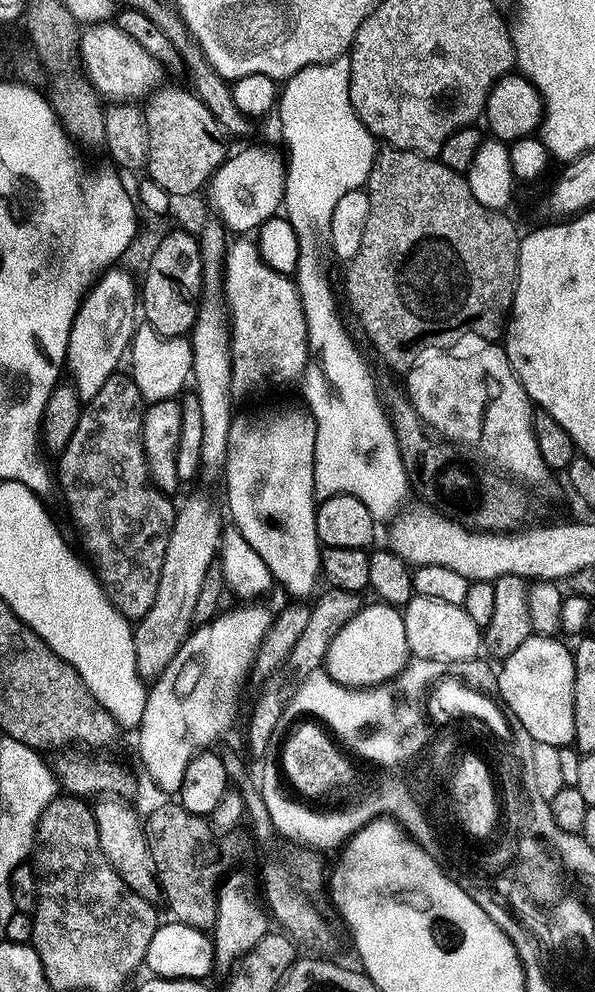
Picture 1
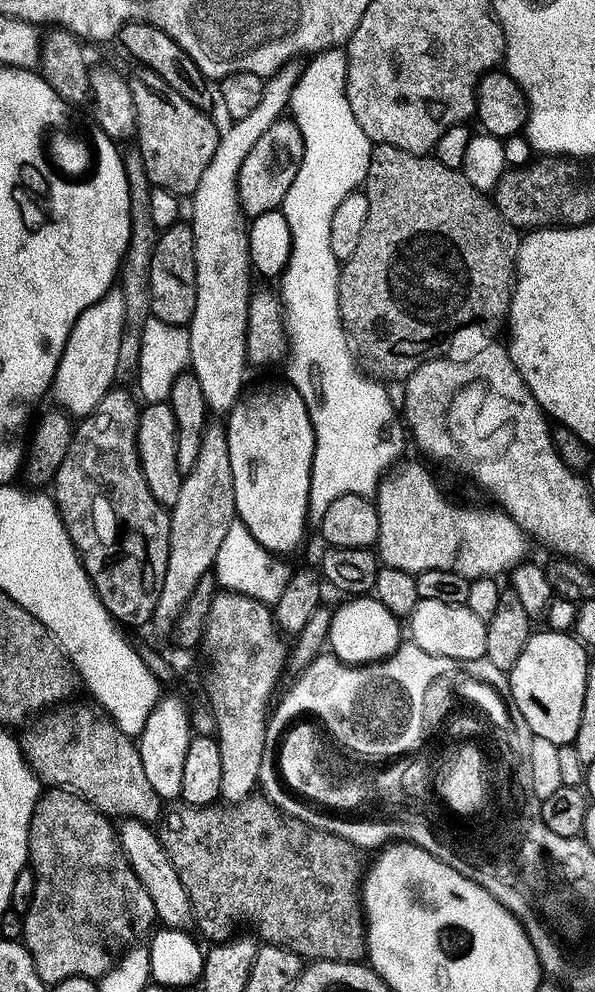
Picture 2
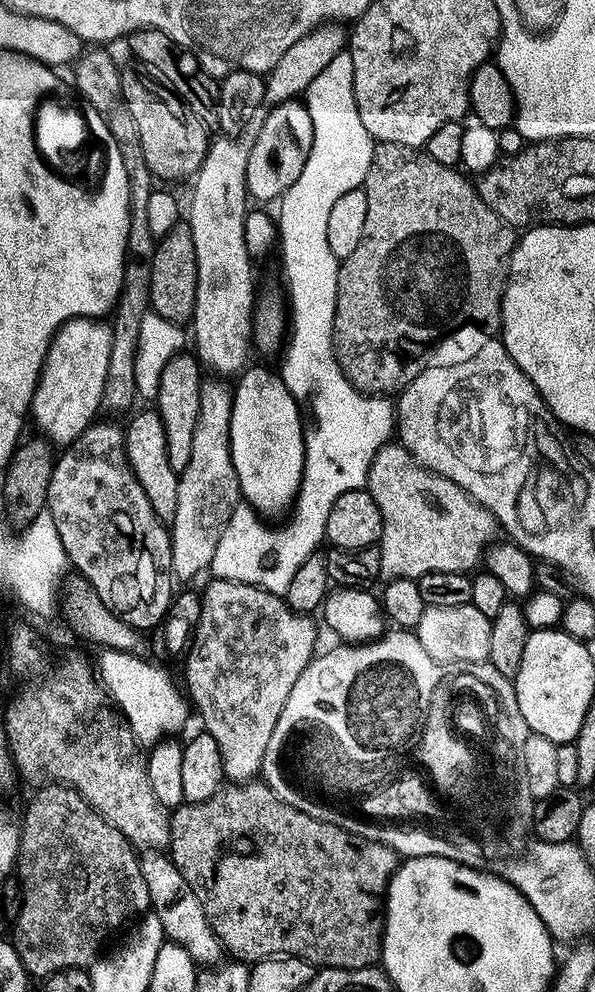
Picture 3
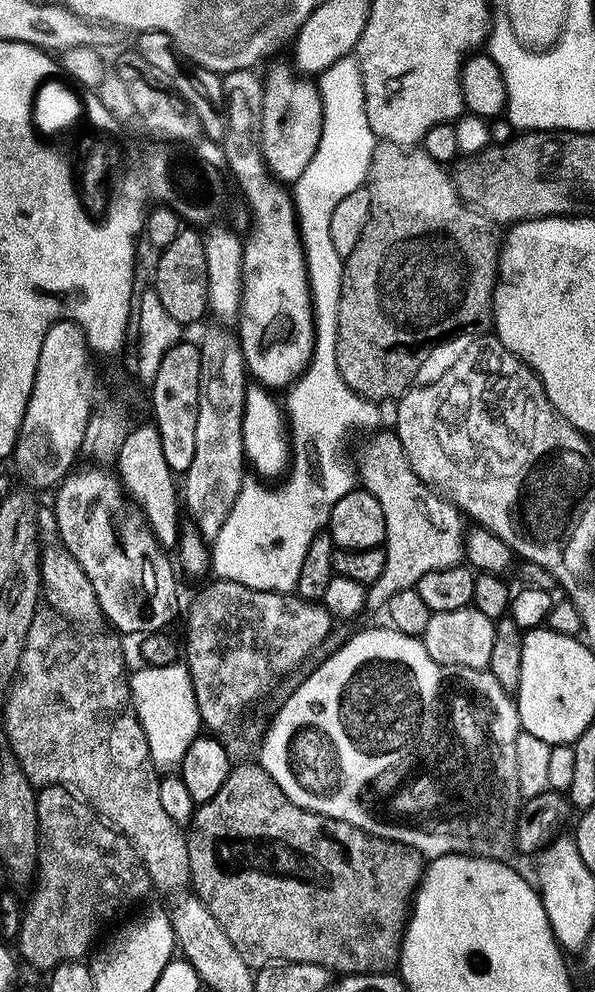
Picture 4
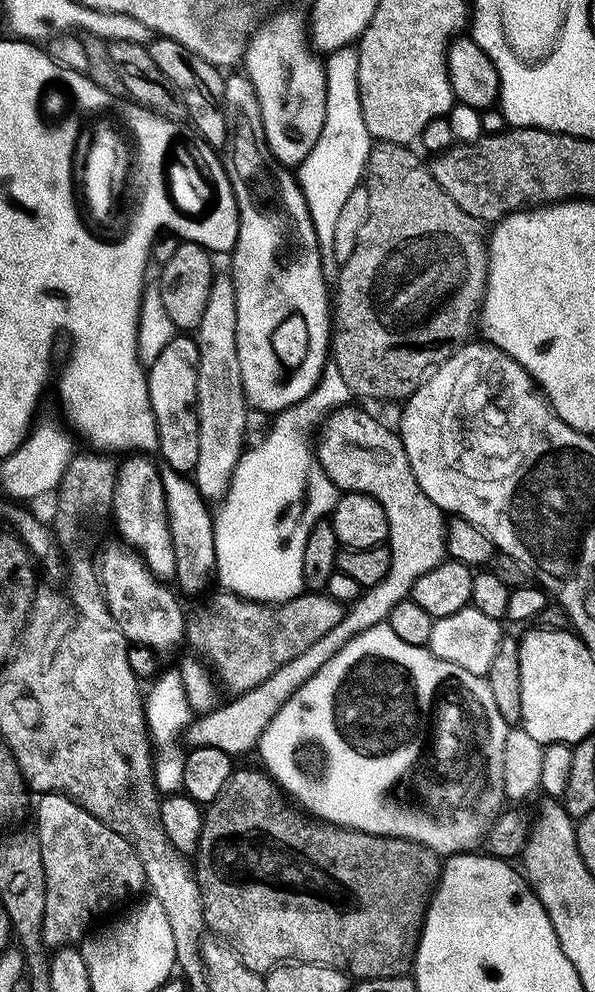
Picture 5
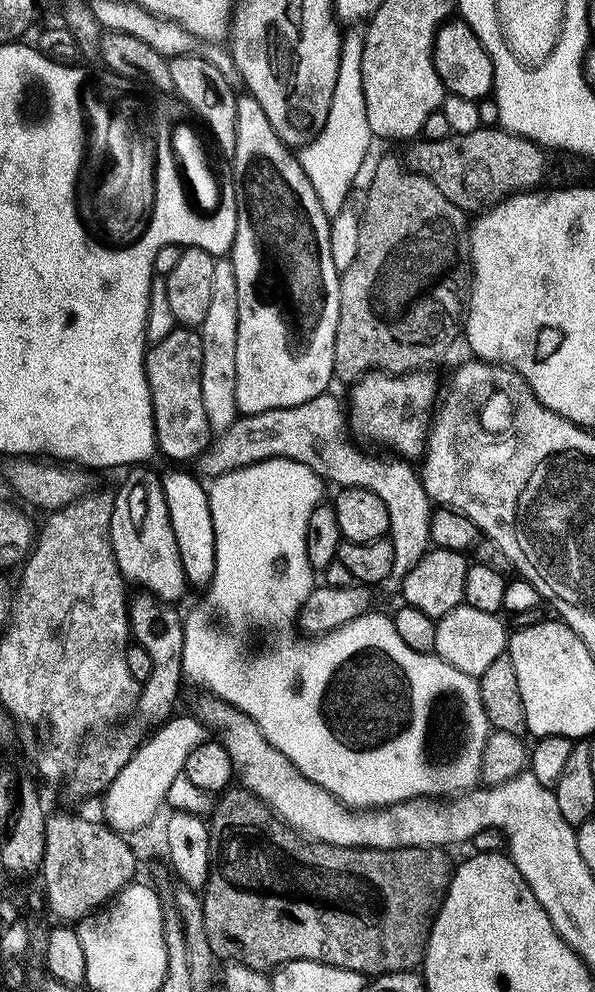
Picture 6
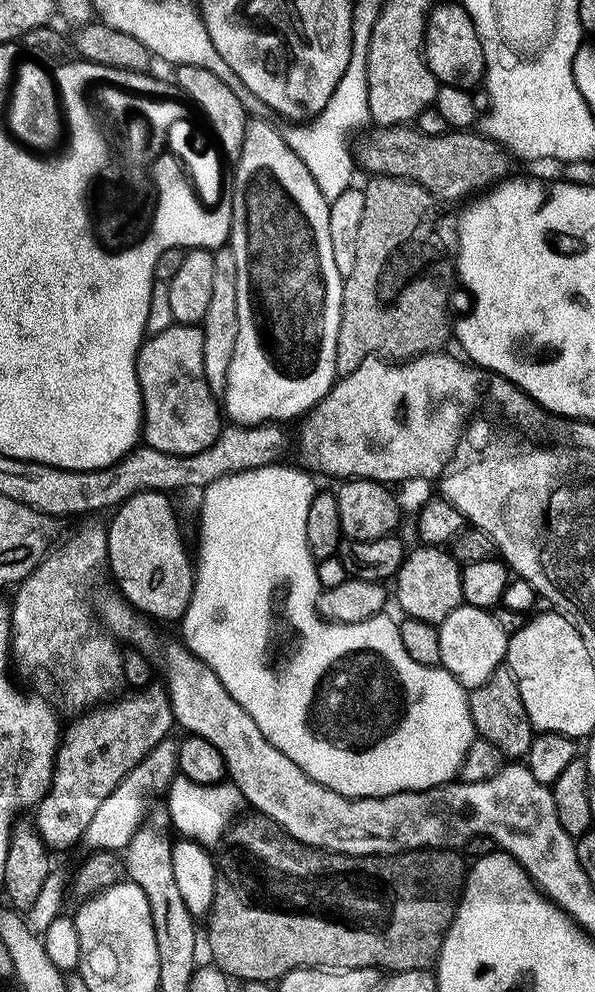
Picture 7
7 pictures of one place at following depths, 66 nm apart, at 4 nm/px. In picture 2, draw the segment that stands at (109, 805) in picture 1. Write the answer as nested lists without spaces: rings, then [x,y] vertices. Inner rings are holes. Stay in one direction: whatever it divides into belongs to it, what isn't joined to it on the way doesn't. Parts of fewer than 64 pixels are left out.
[[[121,819],[118,824],[120,849],[130,862],[134,874],[138,876],[138,882],[146,886],[146,894],[150,894],[150,902],[154,902],[157,921],[165,929],[191,929],[194,924],[192,903],[189,895],[186,894],[186,886],[182,886],[182,878],[178,878],[178,870],[174,870],[170,858],[164,853],[159,835],[148,828],[151,827],[141,820]]]

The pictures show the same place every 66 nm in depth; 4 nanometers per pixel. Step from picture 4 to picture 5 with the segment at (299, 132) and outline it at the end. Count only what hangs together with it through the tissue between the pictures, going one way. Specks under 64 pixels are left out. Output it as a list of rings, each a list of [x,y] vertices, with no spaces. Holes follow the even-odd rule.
[[[277,10],[268,17],[267,20],[261,23],[260,27],[252,34],[251,40],[248,41],[248,49],[244,52],[244,59],[242,61],[243,71],[246,73],[248,80],[254,86],[254,90],[258,94],[258,100],[262,112],[262,124],[265,127],[265,138],[269,144],[270,150],[274,154],[274,158],[278,162],[287,166],[298,166],[310,154],[310,150],[314,150],[314,142],[318,142],[318,138],[324,129],[326,122],[326,80],[328,74],[326,71],[326,64],[323,59],[314,51],[310,43],[310,28],[306,23],[306,16],[300,12],[284,12],[285,10]]]

